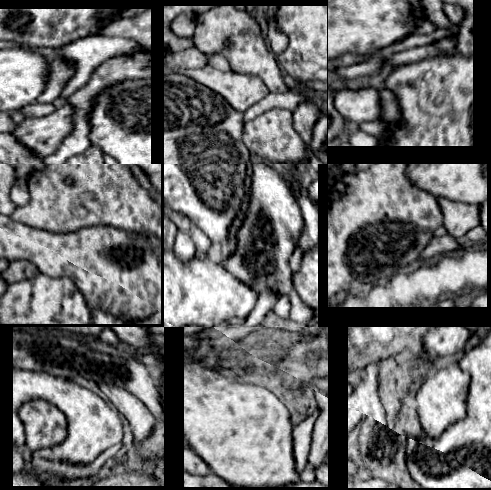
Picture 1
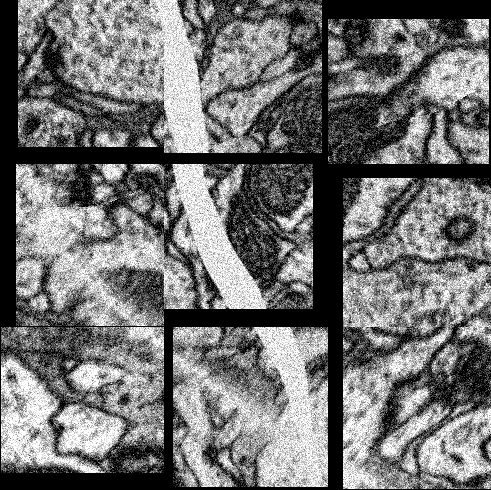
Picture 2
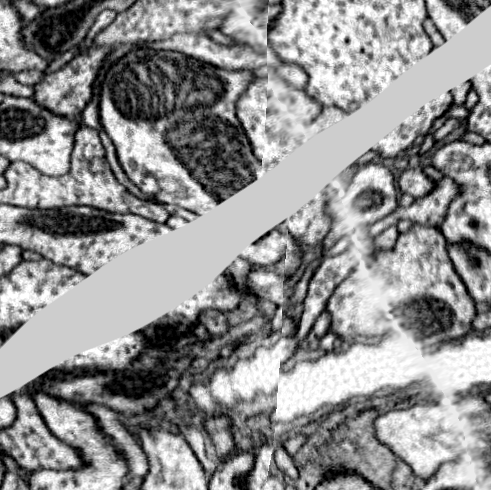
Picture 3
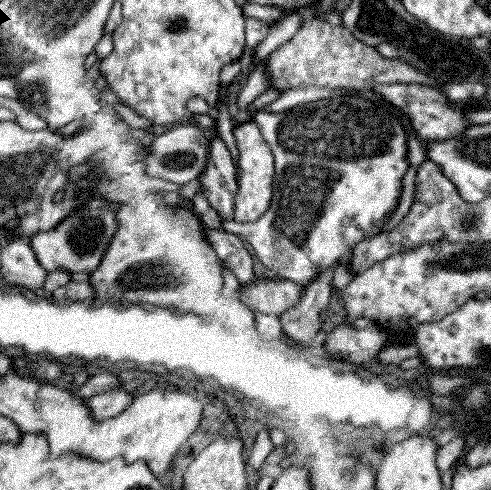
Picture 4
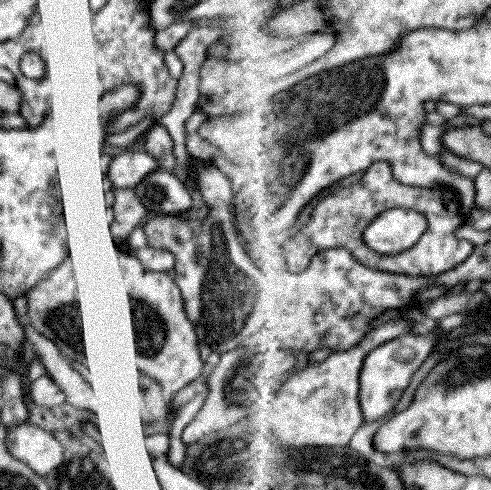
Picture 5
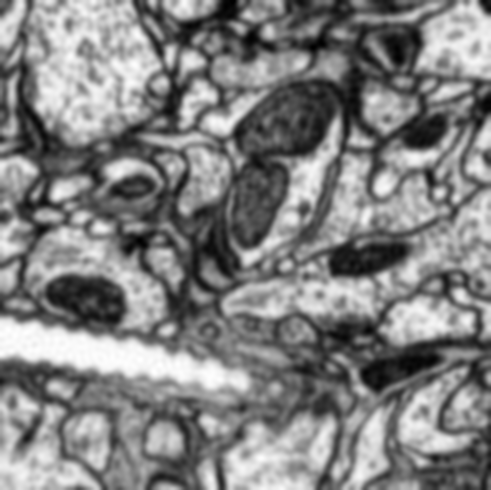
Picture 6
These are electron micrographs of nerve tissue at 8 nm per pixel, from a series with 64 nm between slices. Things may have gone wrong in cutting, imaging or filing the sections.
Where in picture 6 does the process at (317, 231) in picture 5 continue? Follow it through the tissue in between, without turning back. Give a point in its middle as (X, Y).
(410, 208)

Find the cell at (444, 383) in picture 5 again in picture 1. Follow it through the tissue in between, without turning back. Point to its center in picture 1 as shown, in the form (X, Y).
(90, 426)

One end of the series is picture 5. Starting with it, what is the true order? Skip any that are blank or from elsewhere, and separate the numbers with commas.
5, 2, 1, 6, 3, 4

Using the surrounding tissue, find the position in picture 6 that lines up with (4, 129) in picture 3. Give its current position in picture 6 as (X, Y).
(439, 135)

